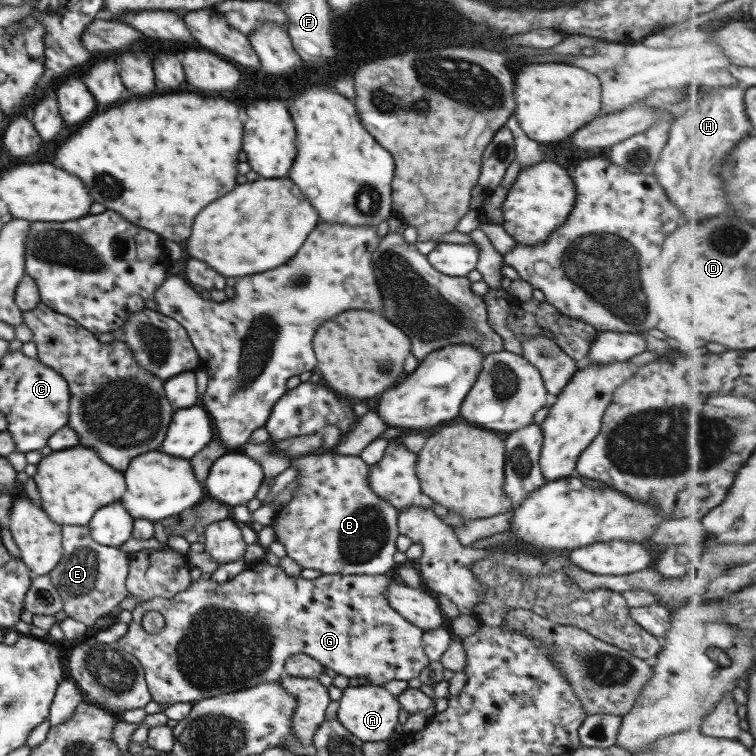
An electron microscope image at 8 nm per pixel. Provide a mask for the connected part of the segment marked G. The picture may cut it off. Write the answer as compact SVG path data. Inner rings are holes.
M258 558L253 563L245 564L245 568L241 570L233 578L225 582L215 582L212 579L197 579L181 593L177 593L173 598L163 599L153 597L151 600L146 600L137 604L136 608L131 611L131 622L129 622L127 630L122 637L119 637L115 645L121 651L128 652L133 655L139 662L144 674L148 691L150 692L151 701L160 704L161 710L166 706L175 703L194 703L198 700L203 700L205 697L217 696L251 688L253 685L263 682L276 682L284 676L284 662L289 656L297 653L303 653L313 657L313 660L322 664L323 668L331 668L336 674L346 676L352 682L358 682L360 679L365 679L369 684L382 686L385 682L391 680L411 680L417 678L419 673L427 666L428 658L422 649L422 634L423 630L411 625L407 620L403 619L391 606L388 605L384 592L388 584L395 580L389 580L389 577L383 574L366 575L365 573L357 573L356 575L319 575L311 580L303 579L299 575L292 577L286 575L283 569L278 565L270 566L265 562L265 558ZM149 611L155 611L161 614L165 619L165 624L161 631L150 634L141 627L142 616Z

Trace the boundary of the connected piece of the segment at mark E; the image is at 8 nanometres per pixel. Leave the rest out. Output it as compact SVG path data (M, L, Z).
M60 525L62 557L47 574L61 597L61 610L67 618L73 618L85 626L91 626L97 618L115 610L128 596L124 583L128 571L126 548L97 544L89 538L89 531L87 525Z

